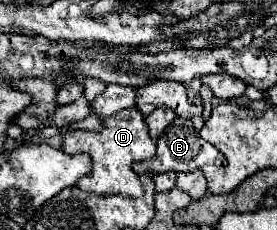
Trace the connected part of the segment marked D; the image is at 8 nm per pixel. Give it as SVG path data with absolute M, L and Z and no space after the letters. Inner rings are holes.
M123 109L117 115L111 115L109 119L103 121L101 131L87 131L79 129L73 133L63 135L63 151L65 153L89 153L93 161L91 175L85 175L83 179L77 181L77 187L87 193L97 193L97 195L109 195L109 193L119 193L127 197L141 197L143 187L139 183L137 173L133 173L131 163L151 159L155 153L155 141L149 137L147 127L145 127L145 117L135 109Z

